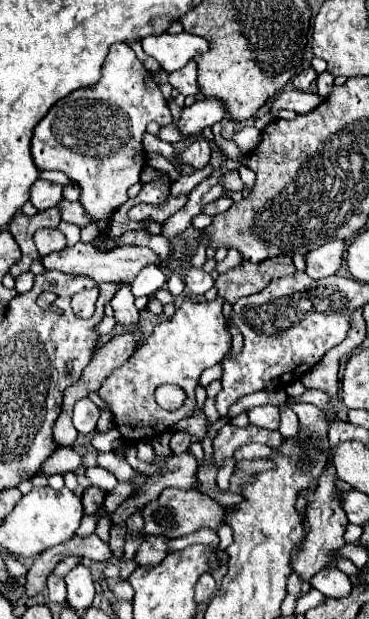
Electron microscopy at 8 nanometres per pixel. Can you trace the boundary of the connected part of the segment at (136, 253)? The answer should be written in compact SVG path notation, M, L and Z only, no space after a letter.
M77 242L75 246L67 246L59 252L45 256L41 262L47 270L59 270L59 272L71 274L71 276L87 276L87 278L93 278L97 284L121 282L121 280L125 284L131 284L131 280L135 280L135 276L139 274L139 270L143 266L157 264L157 254L151 252L149 248L141 248L141 246L117 246L113 250L99 252L91 242Z

